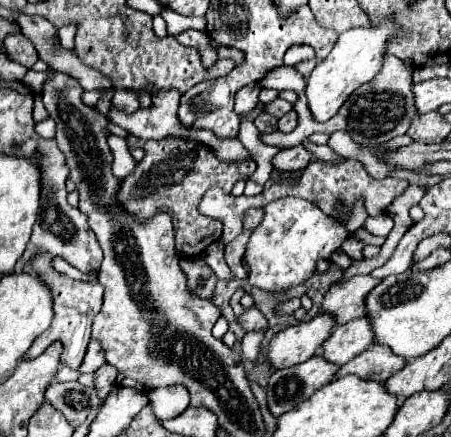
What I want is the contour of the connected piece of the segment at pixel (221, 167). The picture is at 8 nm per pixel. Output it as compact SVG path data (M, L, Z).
M162 139L162 141L146 141L144 143L144 159L138 163L136 171L132 171L126 179L122 179L122 187L118 191L118 203L130 211L130 215L138 215L138 219L150 219L158 211L170 213L174 219L174 239L176 253L180 257L198 257L206 251L208 245L220 239L222 223L206 219L198 213L198 203L202 195L210 187L220 187L222 191L232 191L236 181L248 179L240 173L238 165L228 165L204 145L184 139Z

